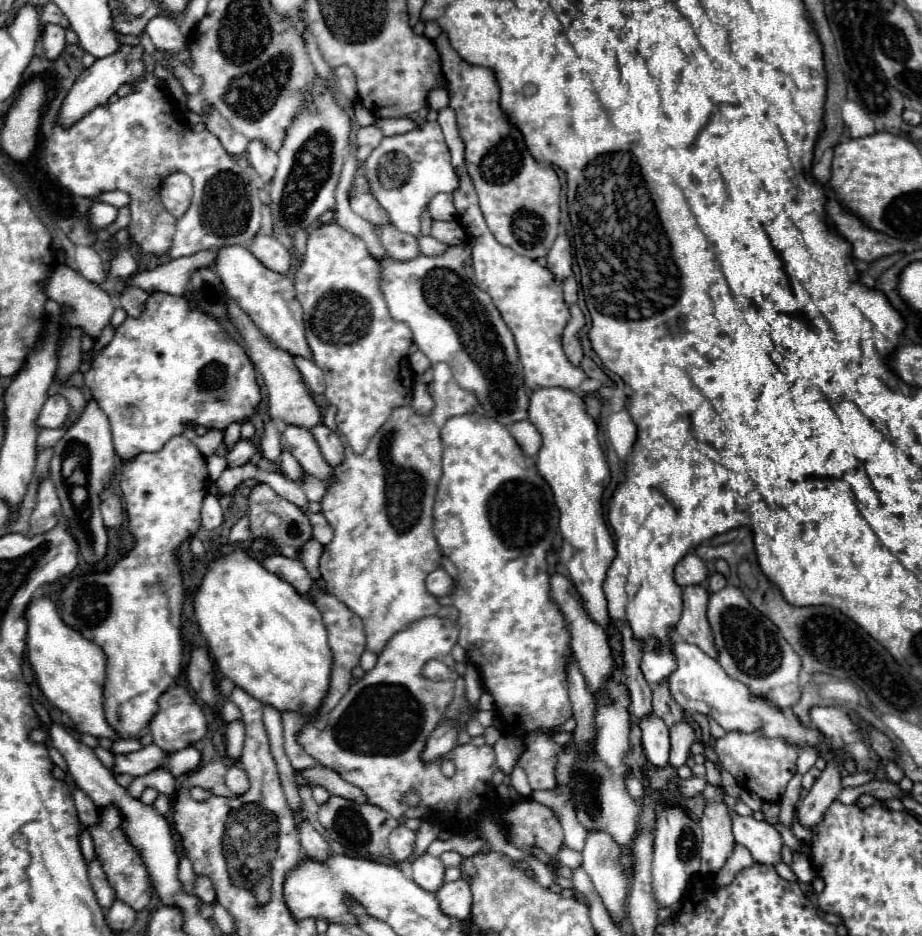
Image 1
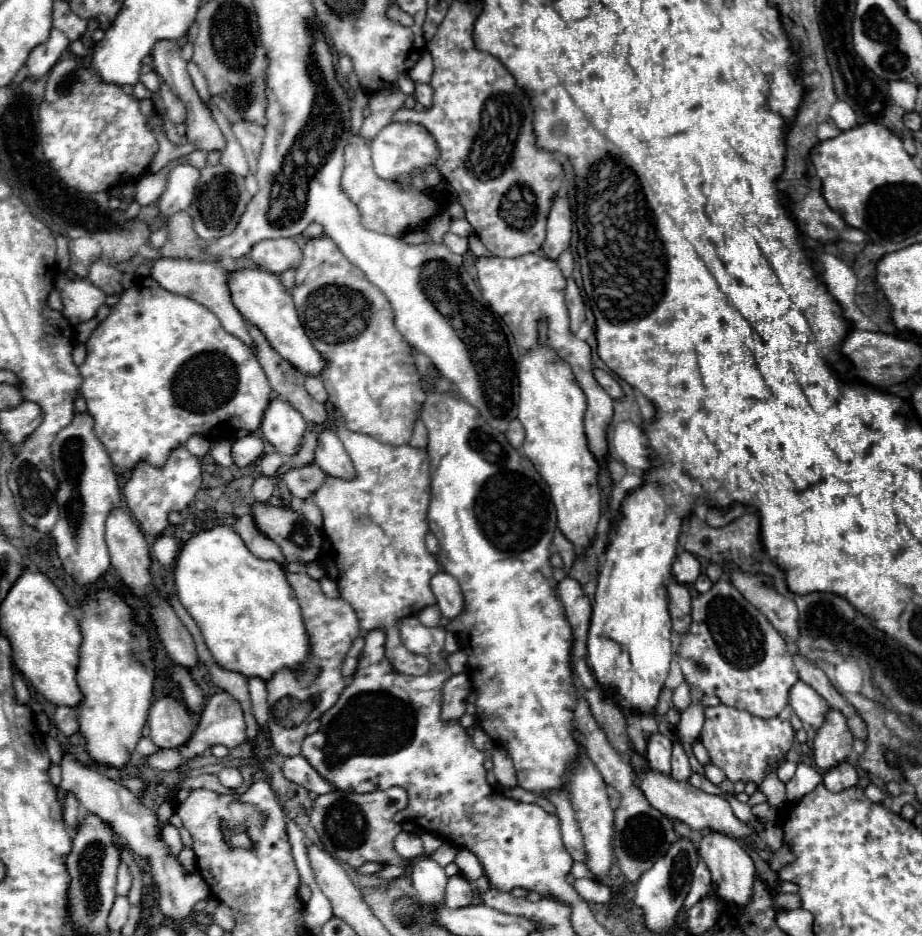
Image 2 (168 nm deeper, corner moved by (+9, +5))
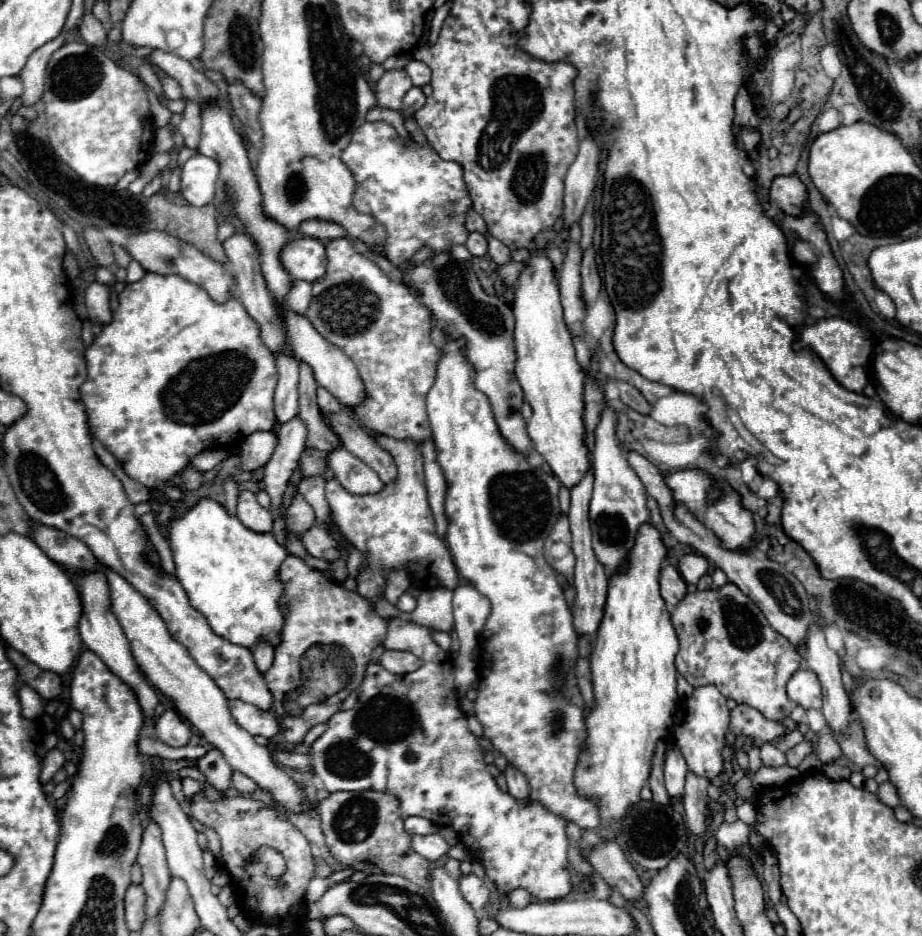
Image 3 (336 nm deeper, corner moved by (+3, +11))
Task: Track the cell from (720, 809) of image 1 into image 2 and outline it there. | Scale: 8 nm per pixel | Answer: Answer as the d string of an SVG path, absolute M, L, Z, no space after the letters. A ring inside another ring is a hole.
M709 833L699 843L699 855L705 859L705 863L711 869L713 883L717 887L719 897L723 901L727 901L729 905L747 907L751 903L751 895L753 895L755 867L753 867L753 861L751 861L749 853L739 845L739 841L735 841L733 837L721 835L721 833Z

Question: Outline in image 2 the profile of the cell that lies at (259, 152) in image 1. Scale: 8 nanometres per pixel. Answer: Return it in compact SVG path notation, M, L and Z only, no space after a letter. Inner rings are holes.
M237 121L237 123L233 123L233 135L241 143L251 171L255 171L257 169L257 157L261 151L261 141L265 135L263 127L259 123L253 123L253 121Z

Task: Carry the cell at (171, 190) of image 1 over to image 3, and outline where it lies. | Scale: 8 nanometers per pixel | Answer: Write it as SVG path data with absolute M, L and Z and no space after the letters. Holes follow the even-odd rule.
M193 155L181 173L181 195L189 205L207 205L215 195L215 183L219 175L219 165L205 157Z

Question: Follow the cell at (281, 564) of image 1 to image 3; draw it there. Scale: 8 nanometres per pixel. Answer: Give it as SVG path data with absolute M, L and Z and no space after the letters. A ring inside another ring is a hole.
M245 491L239 495L237 519L255 533L273 533L273 515L257 503L255 493Z

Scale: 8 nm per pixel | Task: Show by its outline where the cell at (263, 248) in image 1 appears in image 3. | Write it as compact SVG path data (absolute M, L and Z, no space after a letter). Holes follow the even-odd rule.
M293 237L293 241L281 249L279 261L293 279L305 279L313 283L325 273L327 267L325 245L319 239Z

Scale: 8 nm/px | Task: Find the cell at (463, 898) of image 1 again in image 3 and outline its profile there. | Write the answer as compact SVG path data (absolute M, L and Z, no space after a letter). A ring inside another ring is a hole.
M473 873L471 875L463 875L459 879L459 889L461 889L461 895L465 897L465 901L475 911L481 909L487 903L487 899L489 899L489 887L487 887L487 883L483 879L475 877Z

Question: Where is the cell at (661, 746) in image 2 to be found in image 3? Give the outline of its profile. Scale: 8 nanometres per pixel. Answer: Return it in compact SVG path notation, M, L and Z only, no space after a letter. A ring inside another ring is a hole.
M669 743L667 755L665 755L665 787L667 787L669 795L683 797L687 769L689 767L687 767L683 755L679 755L679 747L675 747L675 743Z

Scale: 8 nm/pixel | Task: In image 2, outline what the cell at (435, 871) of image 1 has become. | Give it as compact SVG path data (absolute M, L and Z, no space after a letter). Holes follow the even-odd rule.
M431 857L417 859L411 865L409 877L411 877L413 889L423 905L439 907L443 903L449 877L445 875L445 869L439 863L435 863Z

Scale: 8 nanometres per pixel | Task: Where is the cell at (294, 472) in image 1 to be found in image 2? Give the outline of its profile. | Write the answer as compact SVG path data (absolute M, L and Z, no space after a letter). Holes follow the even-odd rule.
M307 465L301 469L291 469L289 473L285 473L283 481L287 483L293 497L309 499L325 483L325 477L327 475L321 473L321 469L317 465Z

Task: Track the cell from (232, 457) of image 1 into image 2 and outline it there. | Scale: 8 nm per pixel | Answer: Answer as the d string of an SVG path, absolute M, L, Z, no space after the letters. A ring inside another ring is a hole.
M245 435L241 439L235 441L233 445L233 459L237 467L247 467L251 463L255 463L261 455L263 455L263 439L257 435Z

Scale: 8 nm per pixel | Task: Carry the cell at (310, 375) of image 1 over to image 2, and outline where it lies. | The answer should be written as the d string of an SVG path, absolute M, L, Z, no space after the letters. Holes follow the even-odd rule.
M305 377L305 389L315 401L327 403L327 391L325 391L323 381L319 377Z

